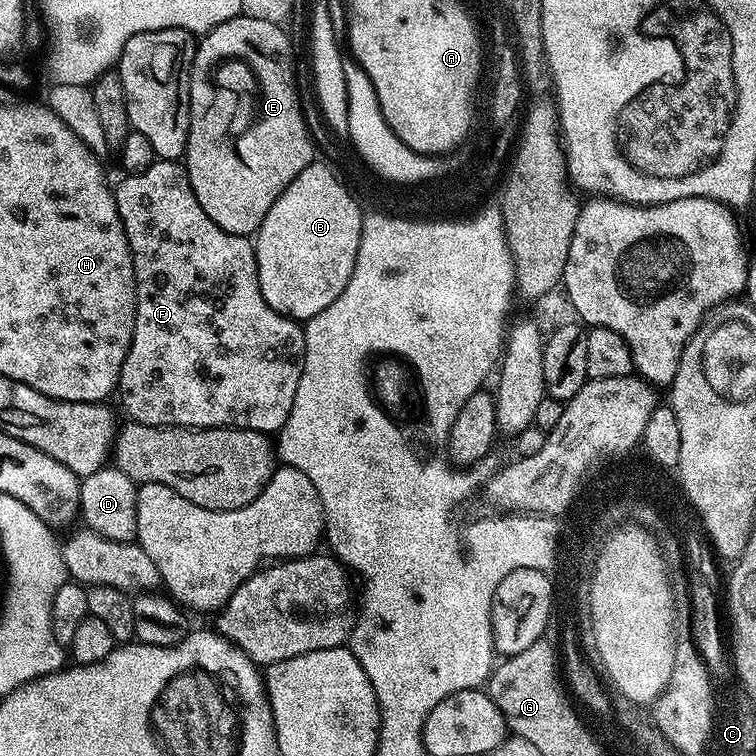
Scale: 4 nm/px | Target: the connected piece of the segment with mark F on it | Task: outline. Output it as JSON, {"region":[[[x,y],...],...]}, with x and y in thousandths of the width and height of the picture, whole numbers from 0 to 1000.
{"region":[[[208,210],[193,225],[187,228],[176,228],[163,234],[165,238],[152,245],[153,271],[156,272],[156,283],[161,288],[161,299],[167,304],[167,315],[169,324],[175,332],[175,351],[177,352],[177,368],[180,369],[180,425],[177,426],[177,447],[172,452],[172,463],[167,468],[167,479],[161,479],[161,489],[159,491],[159,505],[156,509],[156,525],[159,524],[159,534],[169,544],[168,554],[181,561],[234,561],[235,563],[246,563],[247,566],[329,566],[337,571],[348,571],[351,574],[369,573],[370,565],[378,558],[378,553],[384,553],[384,537],[389,537],[389,521],[394,521],[394,500],[399,500],[399,484],[402,483],[402,464],[405,463],[405,452],[402,451],[402,435],[393,425],[386,423],[382,418],[374,418],[372,413],[364,413],[352,399],[352,394],[347,389],[347,378],[341,373],[341,347],[339,345],[339,329],[335,319],[325,312],[315,310],[304,310],[299,304],[294,304],[294,299],[288,299],[272,283],[272,278],[267,278],[267,272],[262,272],[262,262],[257,257],[257,251],[251,246],[251,235],[249,234],[249,224],[242,216],[231,212]]]}

